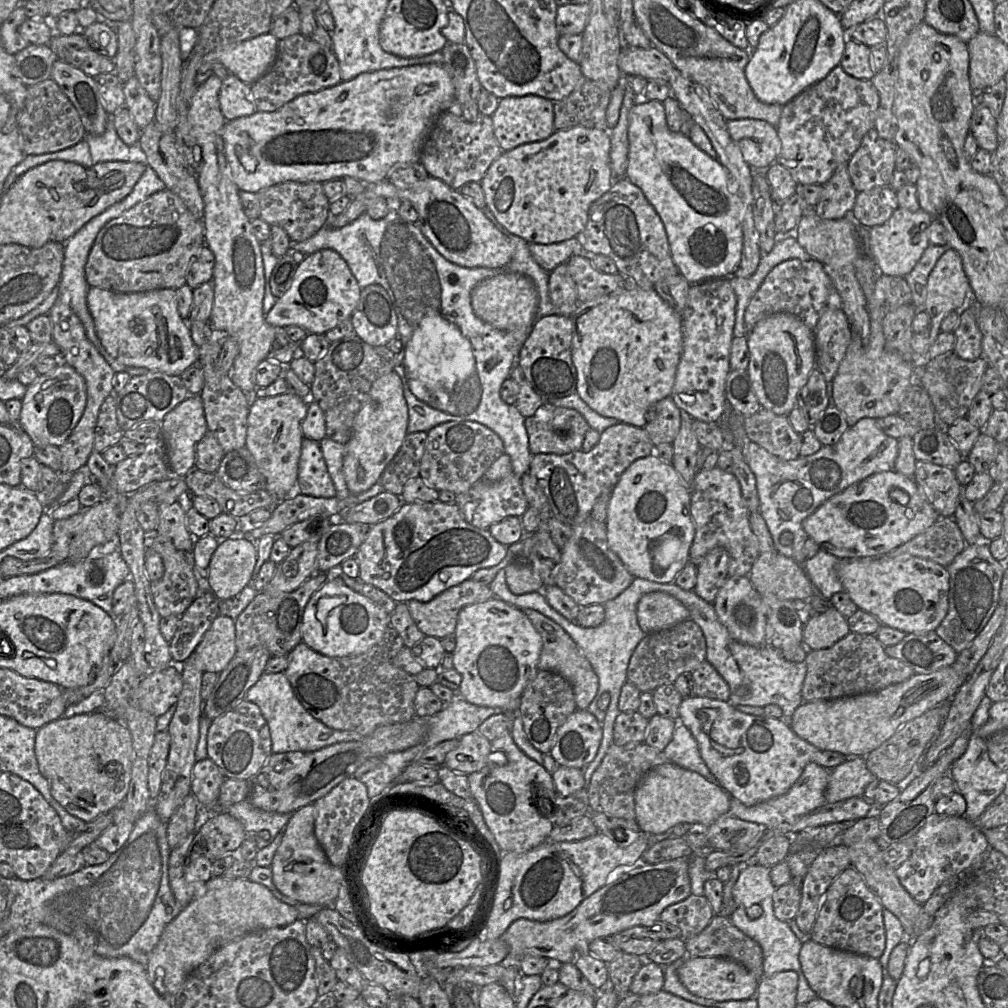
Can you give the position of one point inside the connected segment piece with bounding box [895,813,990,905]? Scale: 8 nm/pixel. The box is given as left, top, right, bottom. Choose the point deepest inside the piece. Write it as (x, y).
(945, 846)

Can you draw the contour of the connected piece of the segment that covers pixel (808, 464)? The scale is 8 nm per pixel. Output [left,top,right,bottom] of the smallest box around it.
[746,417,898,565]

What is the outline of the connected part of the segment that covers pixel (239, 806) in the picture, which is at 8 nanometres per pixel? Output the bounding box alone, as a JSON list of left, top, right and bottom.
[222,799,292,838]

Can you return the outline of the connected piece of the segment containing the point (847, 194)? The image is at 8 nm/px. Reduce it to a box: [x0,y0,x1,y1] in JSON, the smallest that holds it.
[813,163,858,219]

